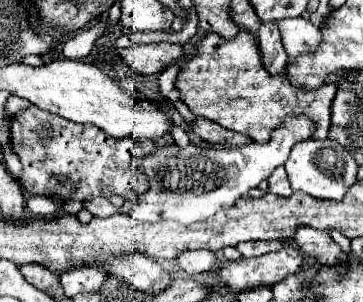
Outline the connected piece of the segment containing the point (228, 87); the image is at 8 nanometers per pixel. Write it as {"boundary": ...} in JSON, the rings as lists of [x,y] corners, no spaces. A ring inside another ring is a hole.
{"boundary":[[[238,32],[234,40],[222,40],[218,34],[206,34],[198,42],[198,52],[190,60],[186,60],[176,78],[176,86],[180,90],[180,98],[188,104],[194,116],[204,116],[220,126],[240,132],[254,142],[266,144],[272,130],[276,130],[286,116],[304,114],[316,124],[314,140],[326,138],[330,128],[330,108],[336,94],[336,82],[322,84],[310,92],[306,88],[298,88],[290,84],[288,74],[270,74],[258,50],[258,40],[252,32]]]}

